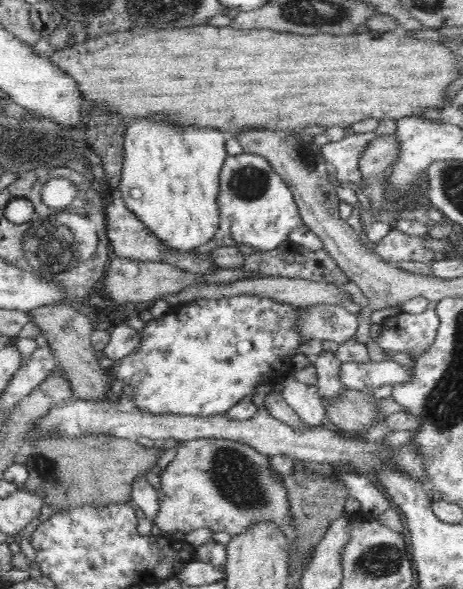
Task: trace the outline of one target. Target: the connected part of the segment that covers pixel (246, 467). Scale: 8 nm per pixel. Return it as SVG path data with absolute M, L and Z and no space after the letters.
M197 438L184 442L182 447L176 451L174 459L169 465L158 471L159 479L159 513L154 519L163 536L167 532L182 531L188 533L201 528L209 528L213 533L225 532L233 537L237 532L245 531L249 525L270 519L278 523L289 541L293 543L295 528L293 518L289 512L289 499L287 490L268 467L268 457L261 455L256 449L247 444L223 438Z

